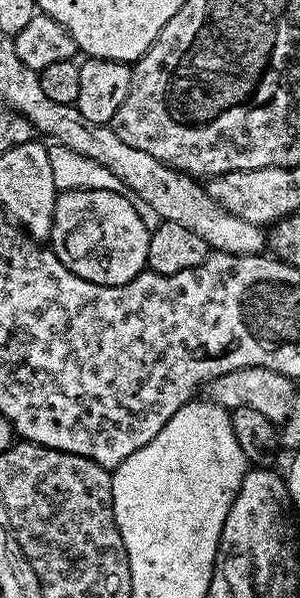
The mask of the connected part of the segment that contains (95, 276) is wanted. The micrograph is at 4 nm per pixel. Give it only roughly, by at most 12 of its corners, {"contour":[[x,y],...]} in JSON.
{"contour":[[113,188],[58,195],[51,247],[96,284],[146,271],[151,228]]}

